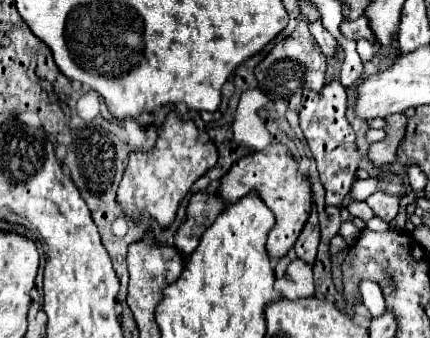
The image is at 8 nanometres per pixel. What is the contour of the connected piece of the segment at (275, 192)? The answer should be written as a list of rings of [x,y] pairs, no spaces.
[[[270,144],[260,154],[250,154],[250,156],[240,158],[238,162],[234,162],[232,168],[228,170],[228,174],[220,180],[220,188],[218,188],[218,196],[226,204],[234,204],[252,192],[256,192],[262,198],[262,202],[272,210],[272,214],[276,218],[276,224],[268,232],[266,250],[268,250],[270,258],[280,260],[280,258],[288,256],[304,222],[308,220],[310,206],[312,206],[310,180],[298,174],[298,164],[290,156],[286,146]]]

